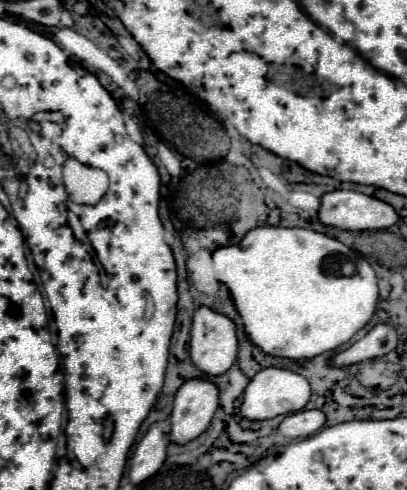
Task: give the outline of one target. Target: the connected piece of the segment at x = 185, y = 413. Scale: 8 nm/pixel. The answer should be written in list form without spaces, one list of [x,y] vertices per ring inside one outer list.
[[[203,377],[185,381],[175,395],[169,437],[177,443],[199,437],[209,427],[217,407],[219,387],[213,381]]]

